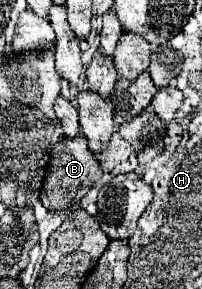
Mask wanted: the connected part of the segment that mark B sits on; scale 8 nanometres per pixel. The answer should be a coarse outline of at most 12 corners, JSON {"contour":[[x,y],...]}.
{"contour":[[84,137],[60,143],[40,201],[68,211],[90,191],[102,169]]}

